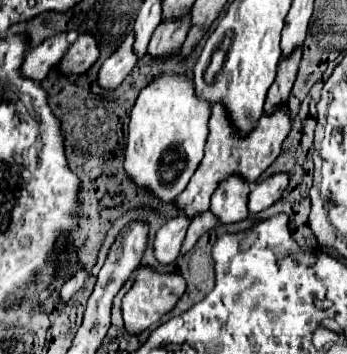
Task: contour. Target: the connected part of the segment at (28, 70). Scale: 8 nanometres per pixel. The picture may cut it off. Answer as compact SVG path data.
M59 33L47 41L43 41L39 47L31 49L25 55L21 75L29 77L33 81L43 81L45 75L57 65L57 61L61 61L61 55L67 49L69 49L67 33Z

